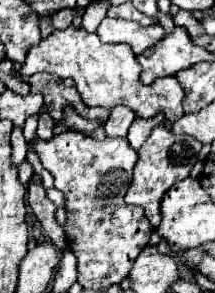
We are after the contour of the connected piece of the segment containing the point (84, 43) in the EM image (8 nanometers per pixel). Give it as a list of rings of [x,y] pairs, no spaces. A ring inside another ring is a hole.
[[[70,25],[64,31],[54,31],[52,35],[40,39],[38,45],[30,47],[26,61],[20,67],[20,77],[28,79],[38,71],[70,77],[88,107],[112,109],[116,105],[126,105],[140,117],[154,117],[162,112],[169,123],[174,123],[185,114],[182,105],[185,91],[175,76],[163,77],[152,85],[144,85],[140,81],[140,63],[134,59],[130,45],[106,45],[96,33],[88,33],[82,27]]]

